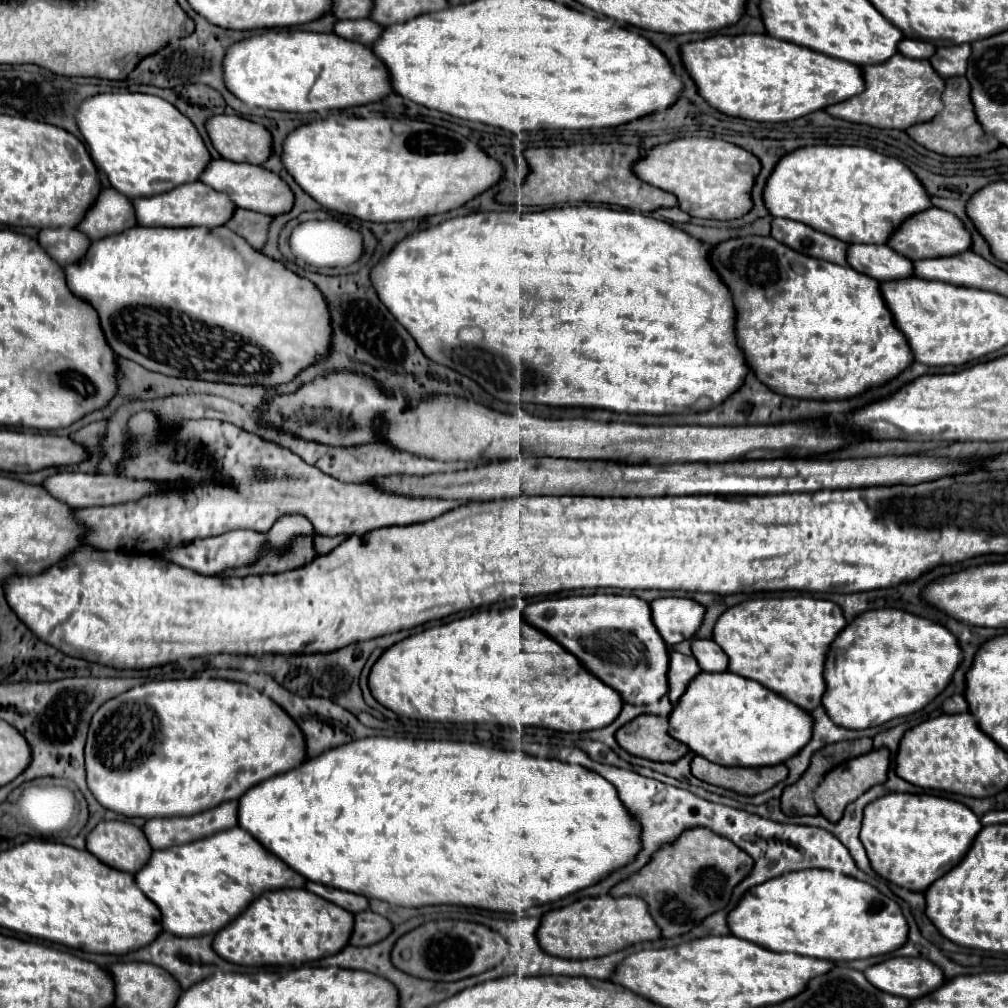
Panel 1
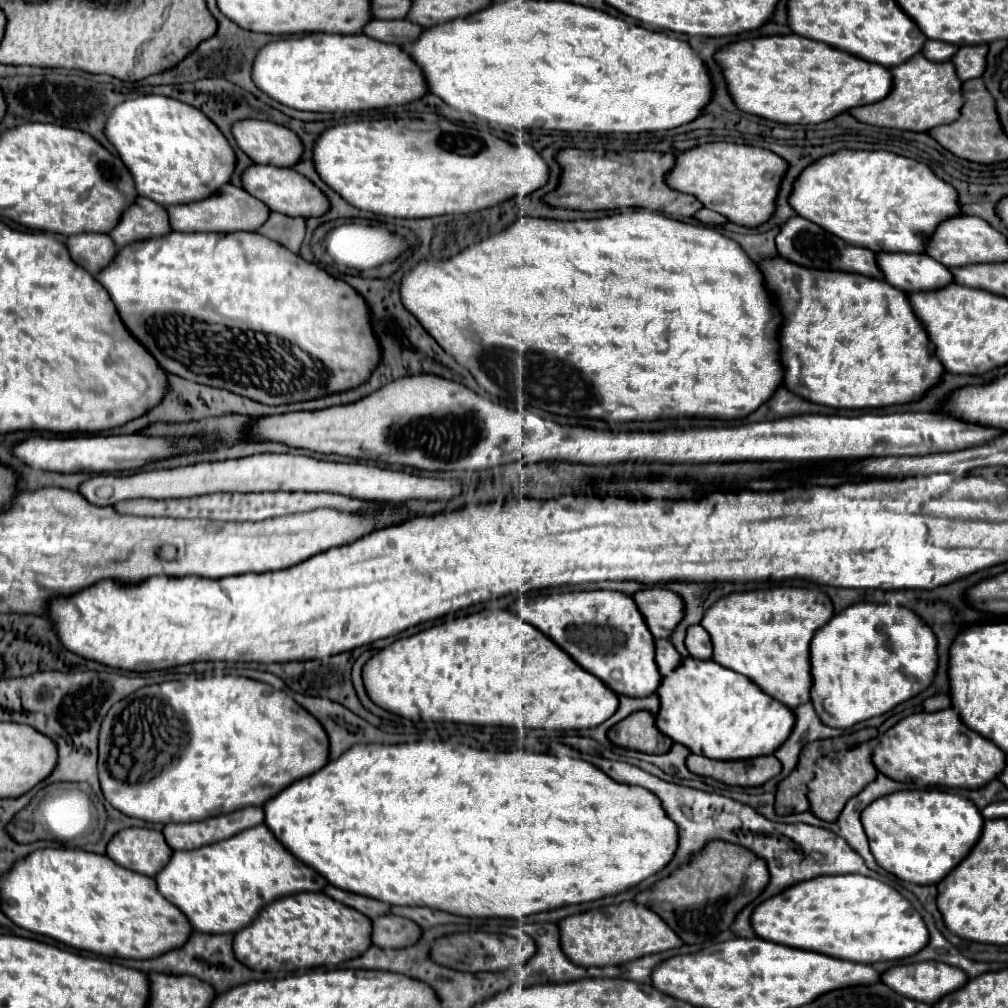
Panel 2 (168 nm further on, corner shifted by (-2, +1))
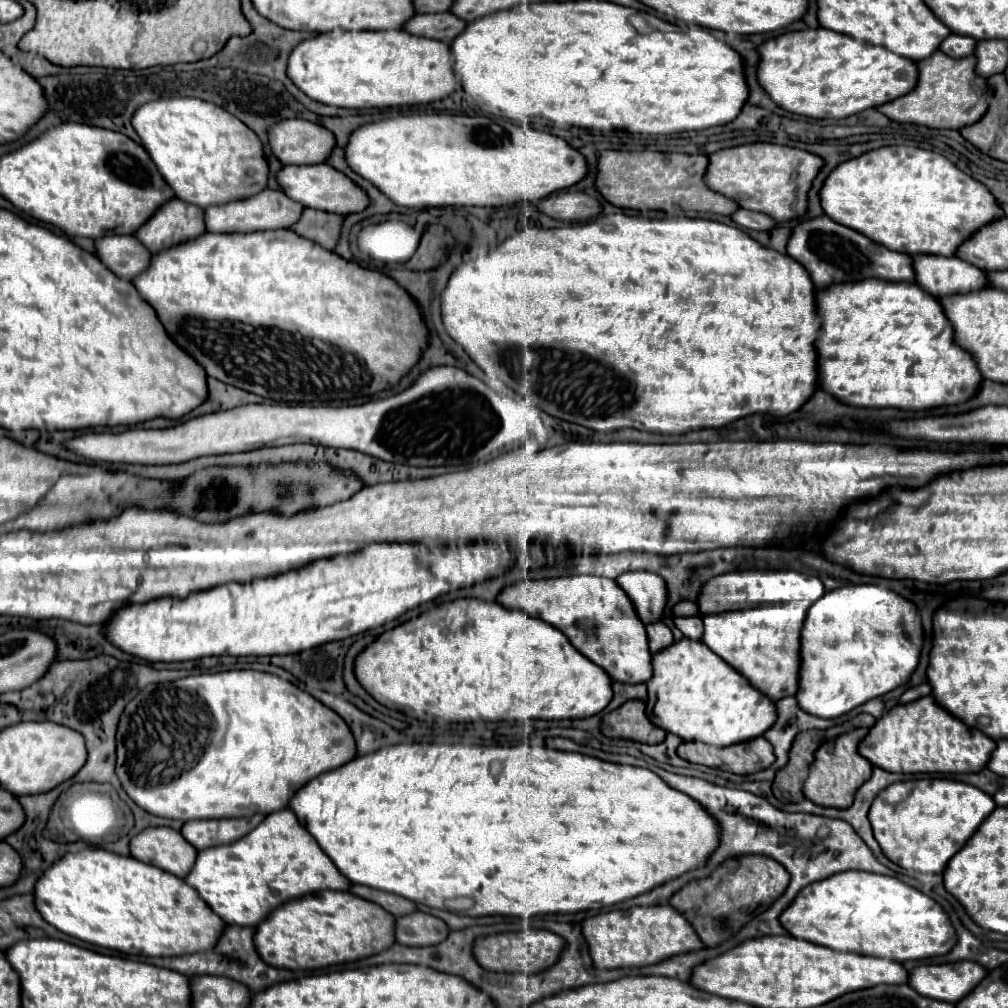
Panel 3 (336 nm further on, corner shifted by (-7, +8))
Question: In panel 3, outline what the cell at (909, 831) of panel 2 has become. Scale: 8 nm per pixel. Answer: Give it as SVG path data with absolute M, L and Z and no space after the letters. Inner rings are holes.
M916 779L916 781L900 781L882 789L870 807L870 823L876 841L880 843L884 855L892 863L922 873L942 873L946 863L966 845L966 841L976 833L980 823L994 809L996 809L994 799L972 785L950 779Z

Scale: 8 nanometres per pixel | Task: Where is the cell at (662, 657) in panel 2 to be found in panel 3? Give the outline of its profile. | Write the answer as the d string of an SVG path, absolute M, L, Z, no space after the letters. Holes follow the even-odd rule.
M650 623L650 625L646 625L646 631L648 631L648 645L650 645L652 653L658 653L674 643L672 631L664 623L654 623L654 625Z

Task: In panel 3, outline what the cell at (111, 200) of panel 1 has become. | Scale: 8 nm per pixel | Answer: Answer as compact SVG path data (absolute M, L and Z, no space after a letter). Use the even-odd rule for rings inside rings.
M170 199L160 205L154 215L134 231L134 237L150 253L156 253L202 233L202 209L180 199Z

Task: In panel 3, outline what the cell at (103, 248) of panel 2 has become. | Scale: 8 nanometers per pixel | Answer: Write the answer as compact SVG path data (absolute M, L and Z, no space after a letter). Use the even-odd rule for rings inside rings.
M106 235L94 241L98 259L120 279L132 279L150 263L150 251L132 235Z

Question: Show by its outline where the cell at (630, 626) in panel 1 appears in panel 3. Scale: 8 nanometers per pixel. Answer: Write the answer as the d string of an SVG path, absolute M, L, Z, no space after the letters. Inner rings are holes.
M578 575L522 583L526 585L506 587L496 601L502 603L502 607L526 611L530 617L558 627L570 639L570 643L582 651L582 655L602 667L614 681L646 683L652 677L652 653L648 649L646 625L638 617L630 597L616 581L606 577Z

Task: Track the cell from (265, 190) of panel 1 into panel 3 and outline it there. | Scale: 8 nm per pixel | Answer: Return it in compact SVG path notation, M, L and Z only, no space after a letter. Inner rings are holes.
M326 163L320 165L286 165L276 173L276 183L280 189L294 201L302 203L304 207L318 209L318 211L330 211L338 215L348 215L362 211L368 205L366 193L354 185L348 177L344 177L340 171L332 169Z

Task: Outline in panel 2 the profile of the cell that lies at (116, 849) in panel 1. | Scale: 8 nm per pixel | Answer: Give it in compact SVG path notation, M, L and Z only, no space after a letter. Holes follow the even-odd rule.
M127 828L115 834L107 846L107 856L133 872L151 876L157 874L173 856L163 834L149 828Z

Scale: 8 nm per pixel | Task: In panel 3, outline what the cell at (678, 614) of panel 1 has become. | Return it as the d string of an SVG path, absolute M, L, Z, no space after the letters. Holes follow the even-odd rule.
M634 571L620 575L616 583L626 591L626 595L630 595L638 617L646 625L662 621L668 603L668 589L666 581L660 575L648 571Z

